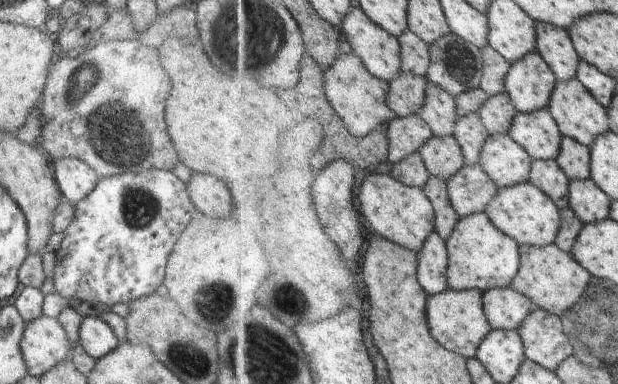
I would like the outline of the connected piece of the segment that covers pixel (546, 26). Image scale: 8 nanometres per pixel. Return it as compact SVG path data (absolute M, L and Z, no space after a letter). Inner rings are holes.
M540 21L537 31L537 50L553 67L558 80L572 81L578 77L582 58L569 29Z

